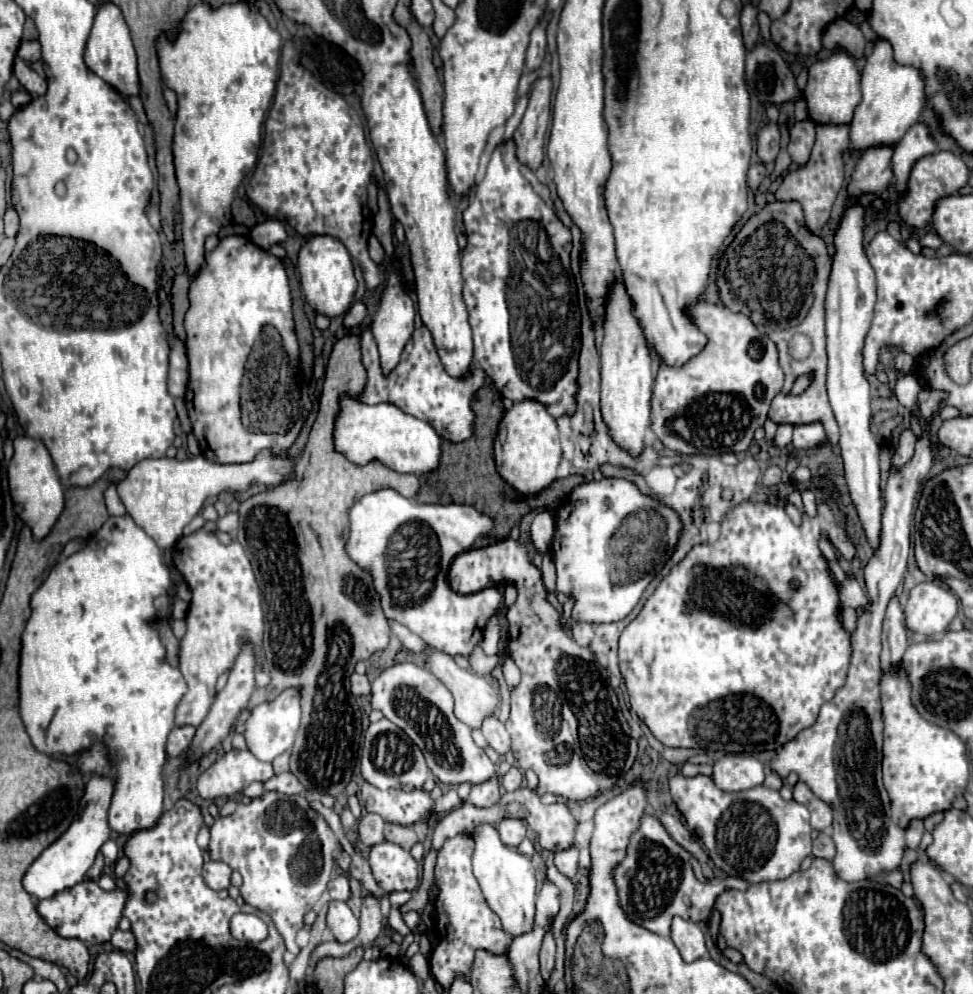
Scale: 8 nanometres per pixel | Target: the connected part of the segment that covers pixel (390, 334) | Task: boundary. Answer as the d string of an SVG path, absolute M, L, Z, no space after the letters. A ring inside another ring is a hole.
M389 275L381 301L379 301L379 307L377 307L377 313L375 313L375 319L371 323L371 331L379 345L379 353L381 353L381 369L385 375L391 373L395 369L395 365L399 363L403 347L413 333L413 319L415 319L415 305L411 301L411 297L401 289L401 279L397 279L397 275Z

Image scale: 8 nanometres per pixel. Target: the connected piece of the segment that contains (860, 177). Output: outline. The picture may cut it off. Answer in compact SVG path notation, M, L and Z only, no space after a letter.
M871 147L867 149L857 167L855 173L847 185L847 197L849 201L859 199L865 193L879 193L887 191L887 185L891 183L893 171L891 171L891 147Z

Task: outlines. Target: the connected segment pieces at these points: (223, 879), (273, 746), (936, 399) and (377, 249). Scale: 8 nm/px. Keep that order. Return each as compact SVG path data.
M205 861L203 865L203 881L207 887L213 891L221 891L229 887L229 877L231 877L231 867L221 863L221 861Z
M287 689L283 691L277 699L269 703L257 705L249 719L245 721L245 741L249 751L259 759L259 761L273 761L281 753L289 751L295 741L295 733L299 729L301 721L301 699L299 699L299 689Z
M923 389L919 393L919 407L921 407L921 415L929 421L929 417L939 411L939 403L945 399L943 391L935 391L935 389Z
M369 239L369 255L377 265L381 265L385 261L385 251L383 251L379 239Z

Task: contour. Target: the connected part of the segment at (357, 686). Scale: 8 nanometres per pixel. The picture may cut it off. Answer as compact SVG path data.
M353 673L351 675L351 693L355 697L359 695L369 695L371 693L371 685L367 681L367 675L359 675L359 673Z

